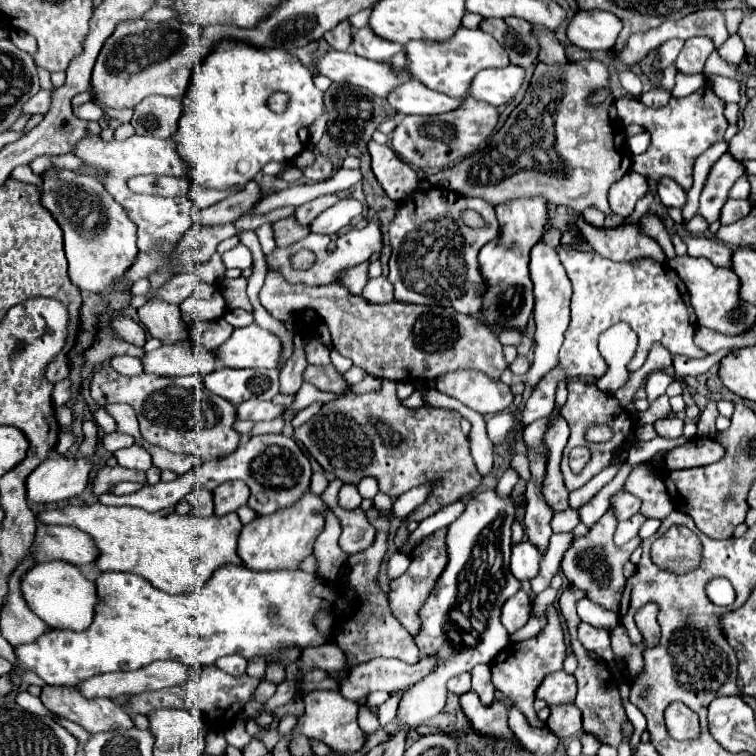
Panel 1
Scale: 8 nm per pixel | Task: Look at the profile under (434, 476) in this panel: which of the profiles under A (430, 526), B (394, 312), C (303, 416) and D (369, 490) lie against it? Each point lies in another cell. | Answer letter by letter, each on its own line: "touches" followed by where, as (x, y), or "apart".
A: touches (441, 507)
B: touches (389, 379)
C: touches (310, 417)
D: touches (371, 477)

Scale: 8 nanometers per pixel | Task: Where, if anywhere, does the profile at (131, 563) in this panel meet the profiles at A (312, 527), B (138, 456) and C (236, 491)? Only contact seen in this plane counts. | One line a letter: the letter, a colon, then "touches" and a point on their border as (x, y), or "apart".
A: touches (236, 546)
B: apart
C: touches (224, 513)

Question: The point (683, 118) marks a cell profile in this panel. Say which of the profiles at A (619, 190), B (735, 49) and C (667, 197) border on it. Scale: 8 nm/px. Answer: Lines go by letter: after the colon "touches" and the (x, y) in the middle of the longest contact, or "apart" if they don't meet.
A: touches (637, 172)
B: apart
C: touches (673, 180)

